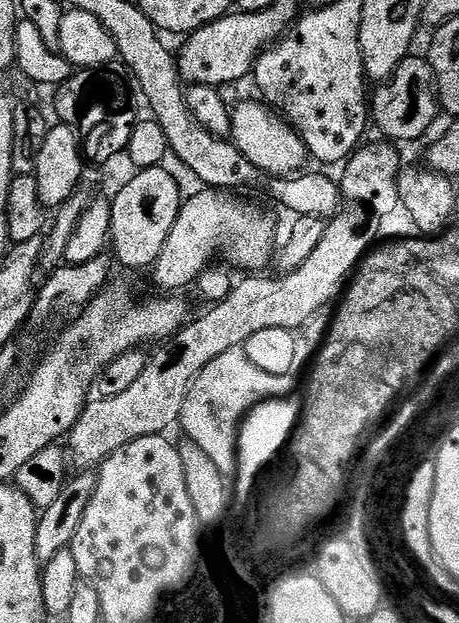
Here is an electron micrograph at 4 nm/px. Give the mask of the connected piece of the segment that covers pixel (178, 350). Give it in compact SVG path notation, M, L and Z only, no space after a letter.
M380 142L384 144L368 144L356 149L348 157L343 165L344 177L339 177L343 199L352 204L357 204L353 210L347 208L340 210L326 225L324 236L315 250L302 265L292 272L276 275L276 278L268 278L266 274L254 274L243 277L242 282L237 281L226 299L217 301L206 314L191 319L169 341L159 345L148 359L148 364L141 377L134 382L130 389L122 394L109 397L91 399L85 405L78 422L68 435L68 456L71 465L78 470L90 470L102 464L118 449L136 441L139 437L156 436L167 433L168 428L175 427L179 421L182 406L185 404L186 394L196 376L213 361L219 354L227 350L243 347L250 336L261 330L290 329L299 331L306 322L310 321L314 314L326 305L330 298L337 297L342 290L342 285L349 279L352 272L367 252L373 247L376 238L371 230L372 218L393 213L394 208L400 206L398 198L398 178L402 161L400 152L395 143Z

